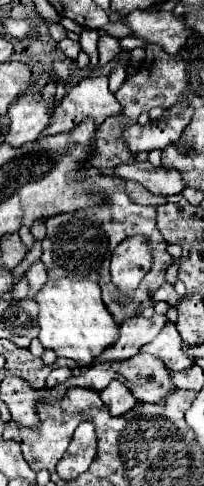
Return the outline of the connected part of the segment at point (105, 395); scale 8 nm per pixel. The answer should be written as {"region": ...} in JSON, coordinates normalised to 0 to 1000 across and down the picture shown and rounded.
{"region":[[[554,780],[495,809],[485,809],[495,825],[525,833],[544,854],[603,854],[623,846],[642,846],[642,837],[672,829],[672,821],[642,813],[642,805],[583,788],[574,780]]]}

